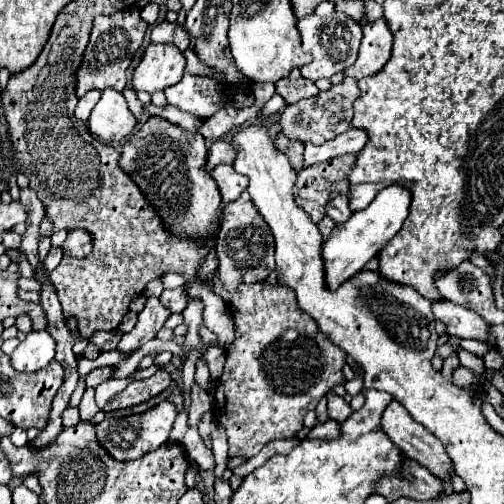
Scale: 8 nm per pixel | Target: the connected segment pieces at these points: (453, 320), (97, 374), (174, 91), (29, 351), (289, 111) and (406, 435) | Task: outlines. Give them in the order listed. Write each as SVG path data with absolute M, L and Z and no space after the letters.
M434 301L432 313L438 321L448 327L448 335L456 335L462 339L478 339L478 341L494 341L488 335L488 323L466 307L460 307L452 301Z
M100 367L100 369L94 369L94 371L86 377L86 387L96 387L96 385L100 385L102 381L112 379L114 369L116 369L116 367Z
M186 73L180 83L168 87L164 93L170 105L192 113L198 119L208 119L226 105L224 85L210 77L198 77L190 73Z
M48 329L30 331L26 339L10 355L10 363L16 371L32 373L36 369L46 367L54 359L54 347L56 343L52 341Z
M344 79L340 85L334 85L330 91L320 91L320 95L316 97L292 103L280 115L280 133L284 133L290 141L322 145L352 127L352 103L356 101L358 95L360 91L356 81Z
M396 399L386 405L380 425L398 449L408 453L408 457L412 457L414 461L420 461L420 465L428 467L436 477L448 481L448 473L452 471L448 453L444 451L440 441L436 441L436 437L432 437L426 427L416 423Z

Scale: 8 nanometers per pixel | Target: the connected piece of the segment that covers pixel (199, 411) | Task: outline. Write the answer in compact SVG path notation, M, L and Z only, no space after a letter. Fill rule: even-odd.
M194 387L192 389L192 405L190 405L190 427L198 427L198 423L202 421L202 415L206 411L212 409L212 395L204 395L202 389Z

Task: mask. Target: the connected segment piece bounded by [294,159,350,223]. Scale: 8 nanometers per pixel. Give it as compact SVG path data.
M340 159L322 161L310 167L304 167L298 173L298 181L294 187L296 203L310 215L314 223L324 219L324 207L336 195L350 195L350 181L342 179L336 183L336 169L344 169Z

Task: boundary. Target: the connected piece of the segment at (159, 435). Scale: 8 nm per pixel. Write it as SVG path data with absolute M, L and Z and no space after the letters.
M170 399L160 401L156 407L144 413L136 413L128 417L108 415L106 419L96 423L96 439L100 441L100 445L104 445L104 449L108 449L108 453L112 453L112 457L118 457L118 461L132 461L146 455L148 451L158 449L162 443L168 441L176 415L178 415L176 405Z

